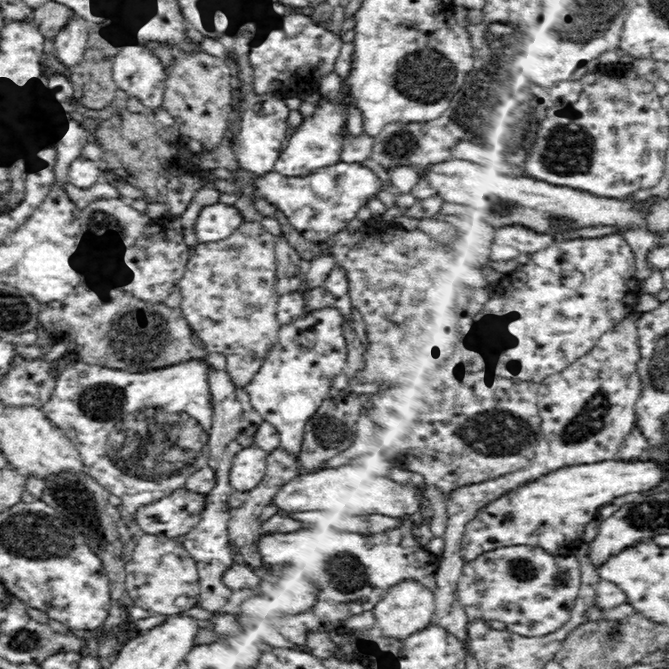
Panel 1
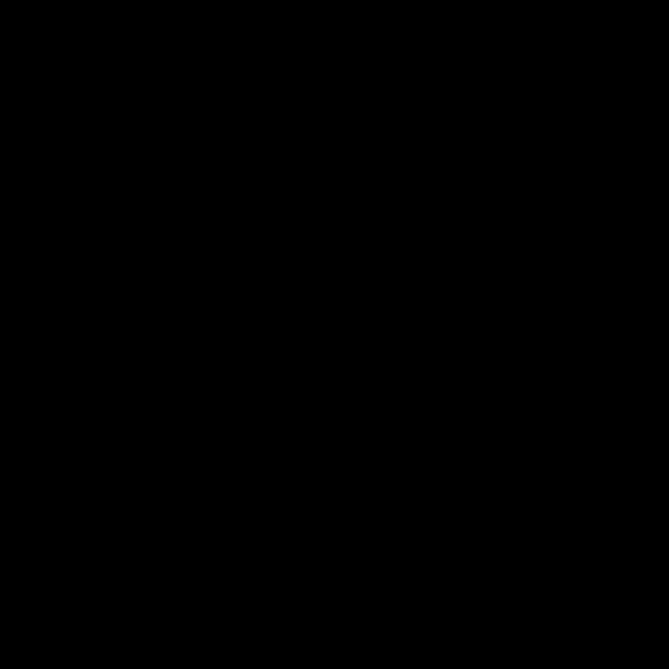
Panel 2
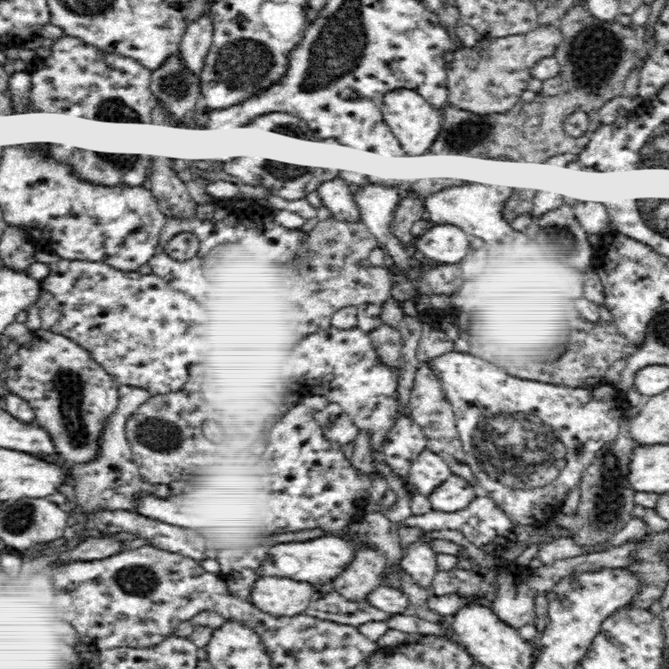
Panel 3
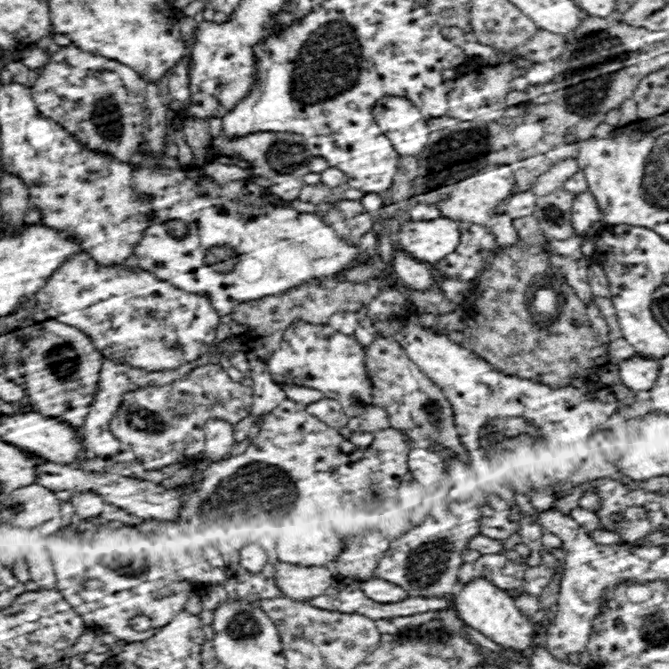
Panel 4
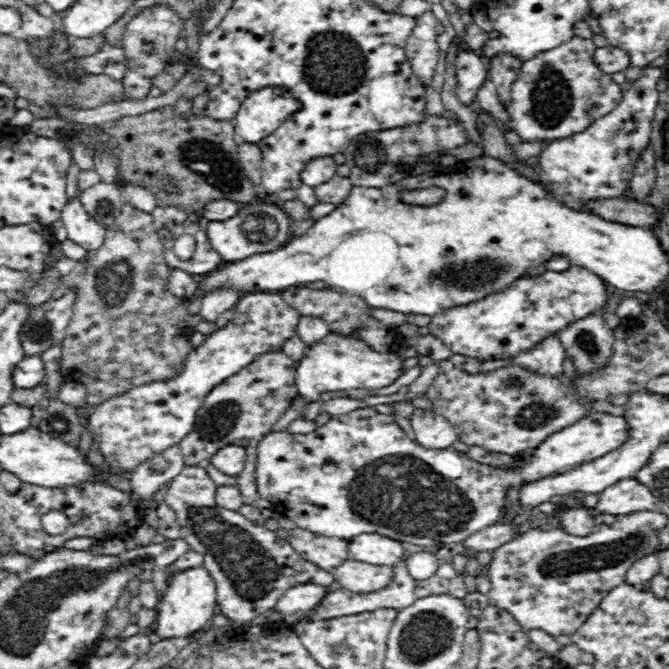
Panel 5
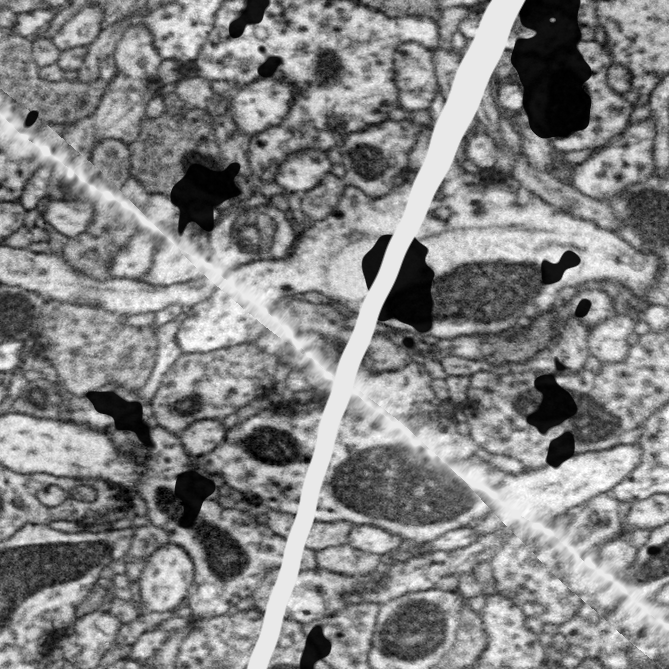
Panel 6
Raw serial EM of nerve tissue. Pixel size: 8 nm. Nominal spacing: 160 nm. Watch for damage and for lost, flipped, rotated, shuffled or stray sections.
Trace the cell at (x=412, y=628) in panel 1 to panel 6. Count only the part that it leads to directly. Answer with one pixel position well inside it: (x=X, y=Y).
(x=342, y=559)

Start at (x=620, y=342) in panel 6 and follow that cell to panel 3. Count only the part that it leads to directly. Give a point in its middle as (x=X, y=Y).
(x=72, y=395)

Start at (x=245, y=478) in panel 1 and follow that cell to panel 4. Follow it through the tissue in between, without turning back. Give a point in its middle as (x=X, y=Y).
(x=426, y=465)

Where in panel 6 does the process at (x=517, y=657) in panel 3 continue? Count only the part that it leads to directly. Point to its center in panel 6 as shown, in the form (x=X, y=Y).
(x=168, y=571)

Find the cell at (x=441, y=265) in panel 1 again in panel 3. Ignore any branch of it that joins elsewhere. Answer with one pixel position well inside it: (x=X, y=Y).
(x=326, y=275)

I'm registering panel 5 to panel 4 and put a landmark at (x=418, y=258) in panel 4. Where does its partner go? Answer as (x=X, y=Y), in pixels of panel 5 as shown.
(x=242, y=257)

